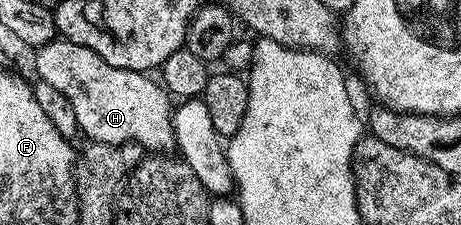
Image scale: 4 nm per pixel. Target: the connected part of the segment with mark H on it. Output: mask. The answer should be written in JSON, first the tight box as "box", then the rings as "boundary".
{"box":[34,37,176,153],"boundary":[[[57,37],[50,43],[46,43],[44,47],[38,48],[34,52],[35,55],[35,71],[48,83],[52,92],[61,94],[69,101],[69,105],[75,114],[75,126],[80,132],[84,131],[88,135],[87,139],[92,143],[139,143],[144,149],[151,153],[167,153],[176,146],[174,137],[174,125],[172,123],[173,99],[166,87],[155,83],[151,80],[150,74],[141,71],[130,71],[129,69],[117,69],[113,65],[109,65],[109,61],[101,61],[101,57],[97,57],[97,53],[93,53],[93,49],[85,49],[85,45],[73,45],[69,40]]]}

